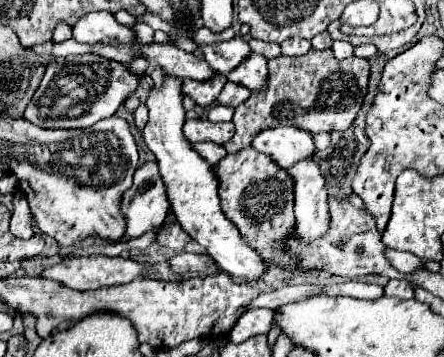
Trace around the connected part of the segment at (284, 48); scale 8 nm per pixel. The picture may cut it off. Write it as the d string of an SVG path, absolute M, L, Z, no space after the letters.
M291 38L291 40L285 40L281 44L281 52L285 56L301 56L305 52L309 52L311 48L311 42L309 40L301 40L301 38Z

